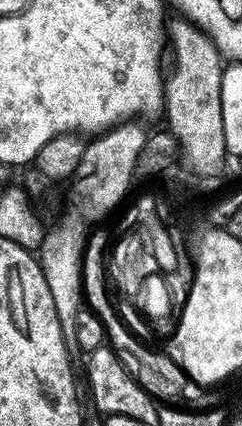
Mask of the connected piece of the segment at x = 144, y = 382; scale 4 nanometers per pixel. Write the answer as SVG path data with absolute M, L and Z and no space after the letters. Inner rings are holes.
M97 228L88 235L88 246L84 249L84 296L90 309L99 316L104 325L104 332L107 341L111 343L117 351L128 353L127 361L131 363L137 371L144 370L144 374L135 375L136 383L150 397L156 399L160 404L175 404L180 408L212 408L217 405L216 390L198 384L193 378L185 374L184 369L177 362L171 361L167 353L159 354L156 350L147 350L134 335L128 331L128 326L116 315L116 310L112 307L112 302L108 299L109 283L106 281L106 251L109 249L108 234L104 228ZM105 249L105 252L104 252ZM152 362L156 362L156 367L152 367ZM136 366L137 367L136 367Z

